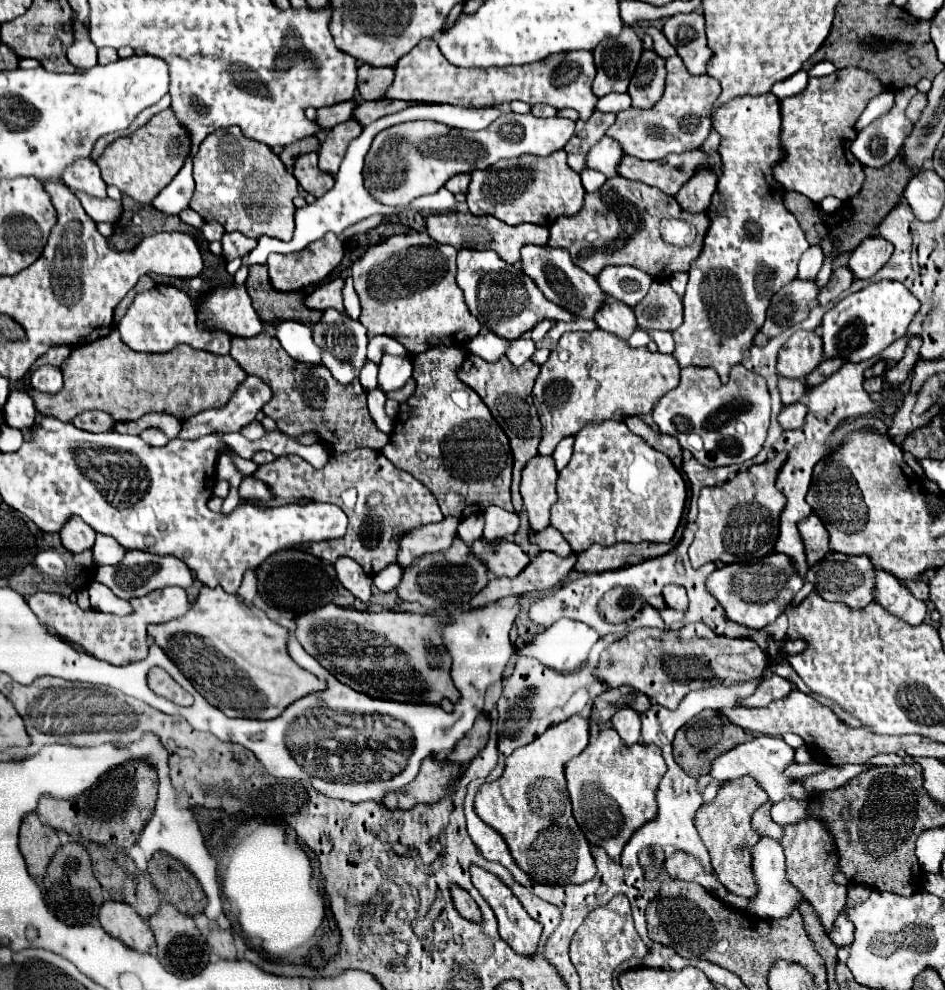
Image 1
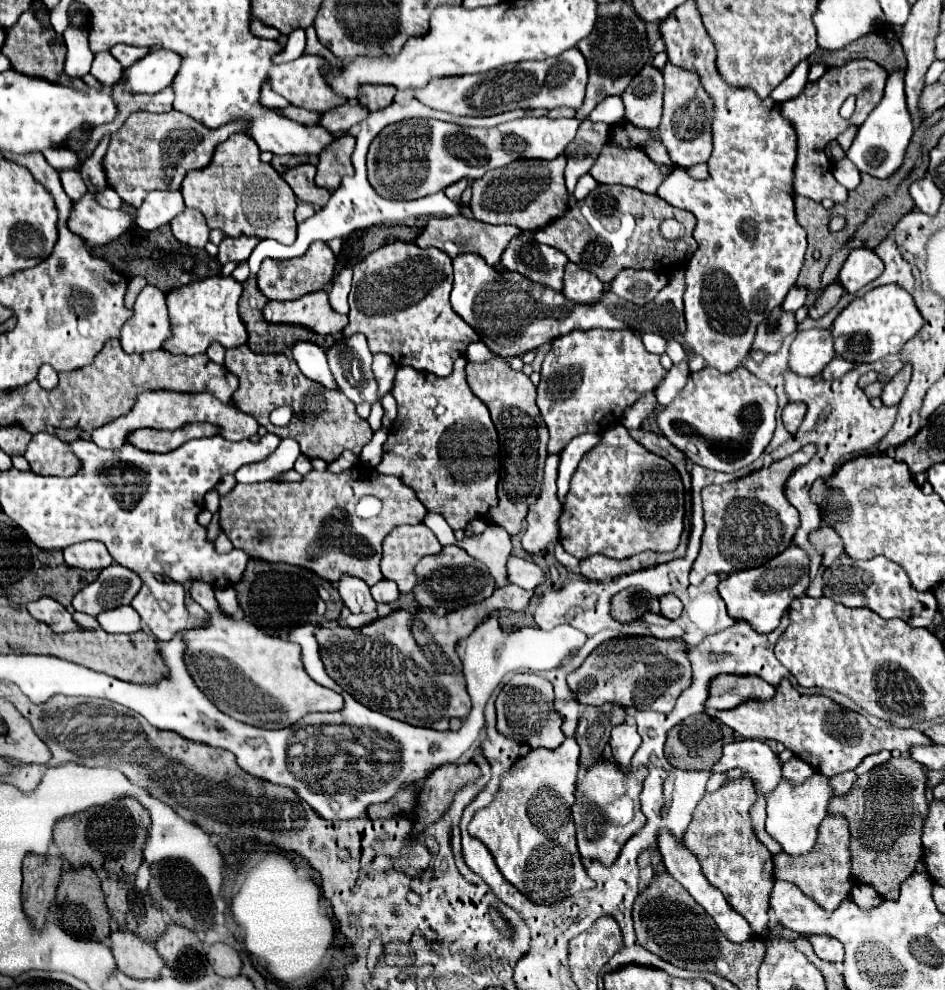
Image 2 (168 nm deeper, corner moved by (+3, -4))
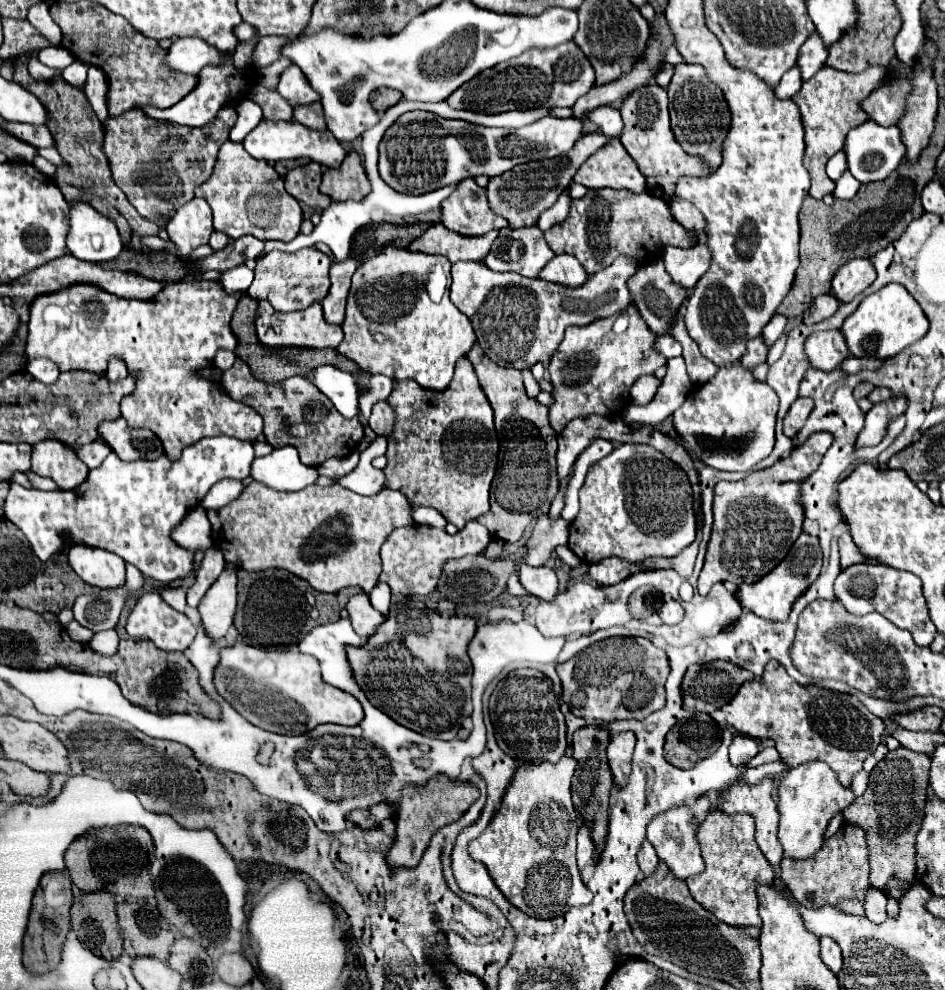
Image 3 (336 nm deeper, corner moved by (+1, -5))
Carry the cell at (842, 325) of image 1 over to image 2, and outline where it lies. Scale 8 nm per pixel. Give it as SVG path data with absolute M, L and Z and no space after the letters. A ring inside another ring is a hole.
M882 285L856 297L834 321L832 337L834 349L840 357L852 363L874 363L890 353L898 353L906 341L910 341L924 325L920 311L912 295L898 285ZM894 337L894 345L892 339Z

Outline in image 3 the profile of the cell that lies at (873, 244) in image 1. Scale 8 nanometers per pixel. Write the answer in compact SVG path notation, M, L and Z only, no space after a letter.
M850 260L832 280L832 292L840 302L854 300L876 280L876 268L870 260Z

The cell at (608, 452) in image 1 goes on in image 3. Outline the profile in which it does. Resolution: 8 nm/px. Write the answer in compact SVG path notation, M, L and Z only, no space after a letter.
M622 444L590 466L580 488L580 512L570 526L568 548L584 564L608 556L642 562L650 556L676 556L694 536L692 488L682 468L652 446Z

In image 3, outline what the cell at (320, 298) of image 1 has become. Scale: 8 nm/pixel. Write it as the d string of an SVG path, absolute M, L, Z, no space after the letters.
M262 300L258 304L258 312L256 312L256 334L258 340L264 346L270 348L280 348L280 346L306 346L306 348L338 348L338 344L342 342L344 334L342 334L342 326L338 324L326 324L324 316L322 316L322 306L312 304L306 310L296 310L296 312L276 312L268 300Z

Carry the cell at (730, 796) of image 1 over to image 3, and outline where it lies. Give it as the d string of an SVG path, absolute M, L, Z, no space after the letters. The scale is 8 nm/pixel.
M712 808L706 820L698 826L696 838L702 848L706 870L686 880L694 900L730 926L750 924L760 928L762 918L758 916L758 886L774 884L774 868L764 860L762 850L754 840L754 818L746 812L726 814Z

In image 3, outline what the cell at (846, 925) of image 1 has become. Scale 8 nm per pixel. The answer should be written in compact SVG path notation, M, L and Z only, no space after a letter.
M820 938L820 956L824 960L824 964L838 974L842 968L842 950L838 948L838 944L830 938Z

